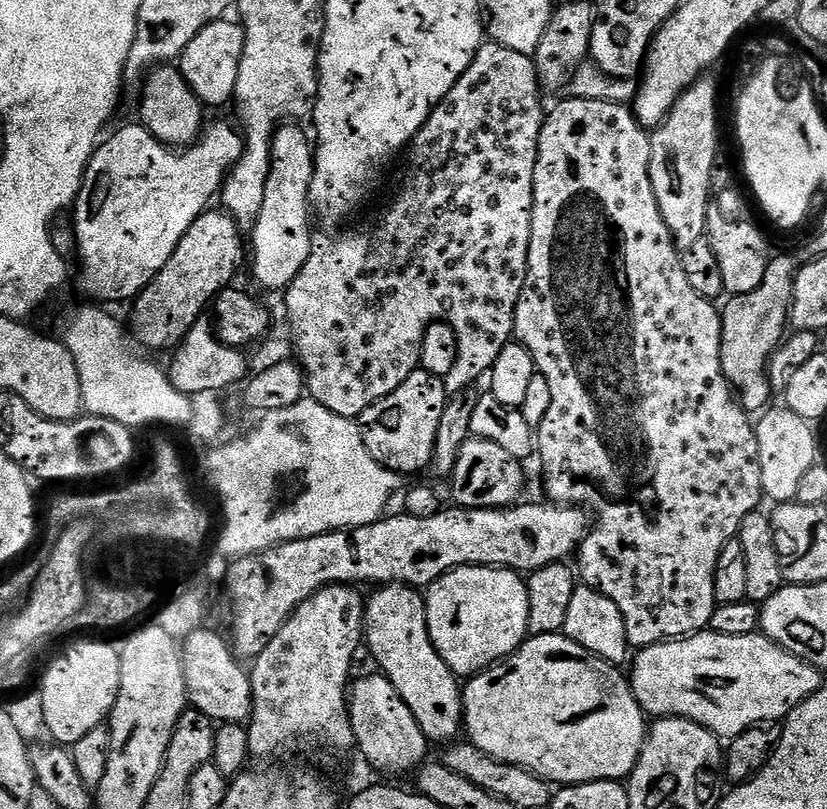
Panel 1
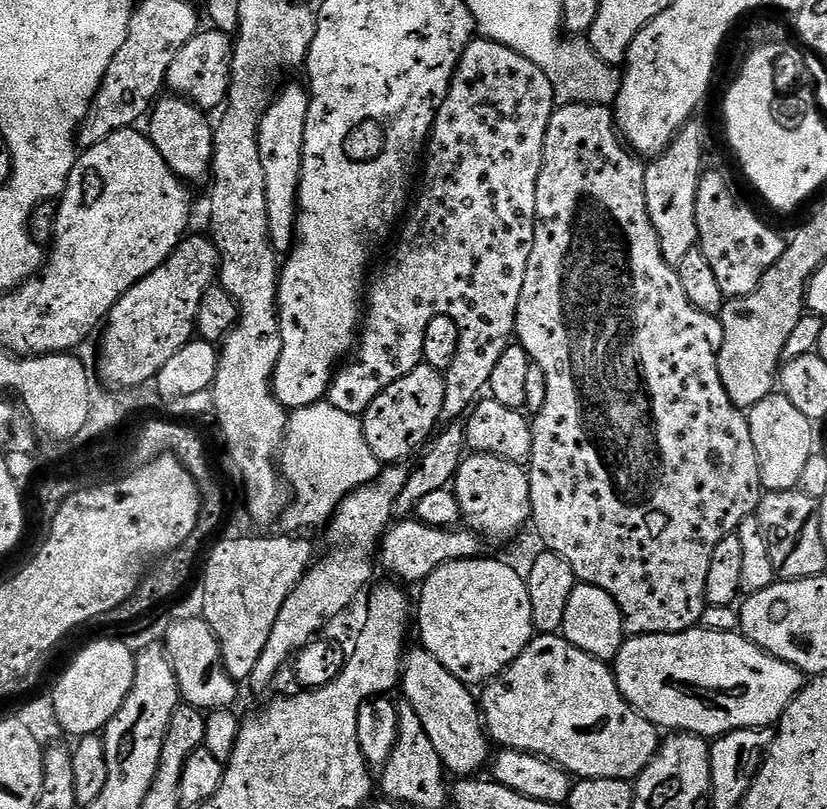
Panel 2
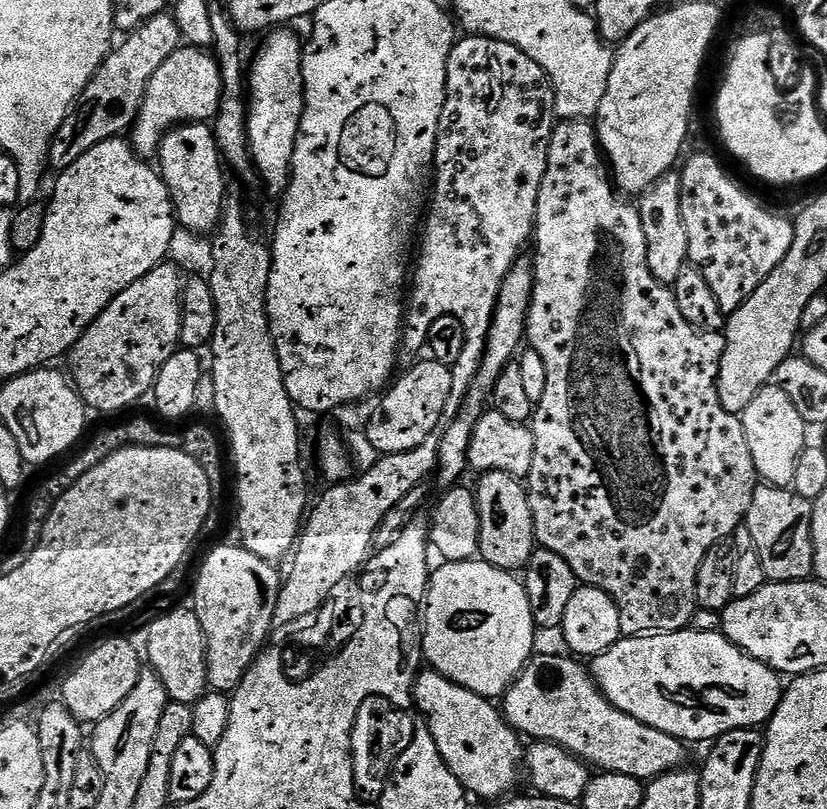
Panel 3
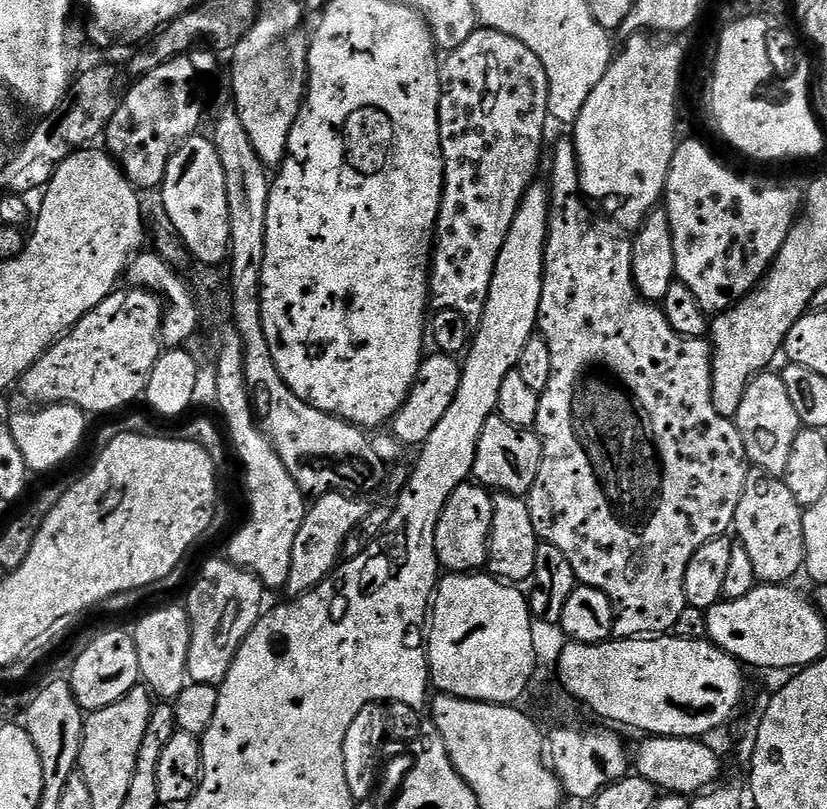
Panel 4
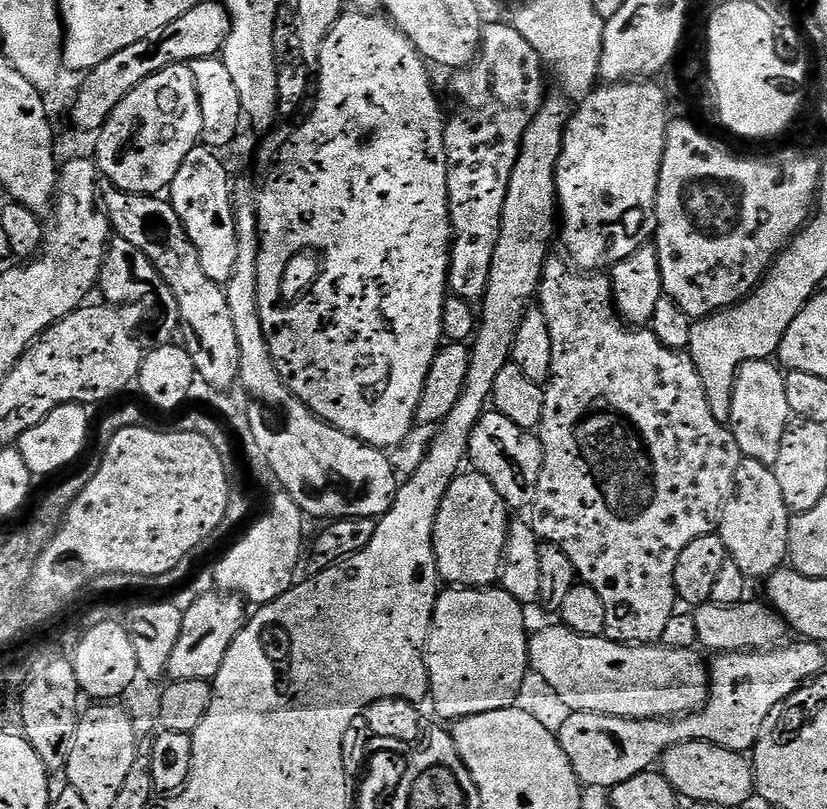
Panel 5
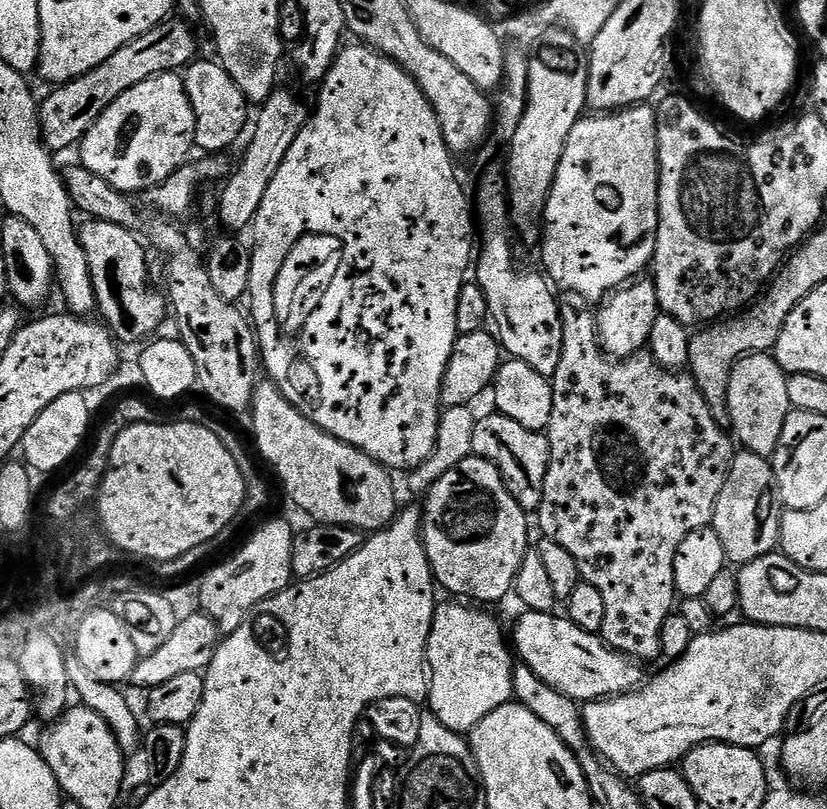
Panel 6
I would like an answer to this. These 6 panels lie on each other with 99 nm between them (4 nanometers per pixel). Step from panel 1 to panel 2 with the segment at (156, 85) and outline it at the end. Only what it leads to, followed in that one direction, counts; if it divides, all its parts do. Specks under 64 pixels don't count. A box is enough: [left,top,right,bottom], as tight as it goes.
[146,94,213,182]

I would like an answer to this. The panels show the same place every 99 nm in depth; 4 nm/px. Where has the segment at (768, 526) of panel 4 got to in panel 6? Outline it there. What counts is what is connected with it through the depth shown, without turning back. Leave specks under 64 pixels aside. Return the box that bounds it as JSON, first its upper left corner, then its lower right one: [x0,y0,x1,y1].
[710,450,780,565]

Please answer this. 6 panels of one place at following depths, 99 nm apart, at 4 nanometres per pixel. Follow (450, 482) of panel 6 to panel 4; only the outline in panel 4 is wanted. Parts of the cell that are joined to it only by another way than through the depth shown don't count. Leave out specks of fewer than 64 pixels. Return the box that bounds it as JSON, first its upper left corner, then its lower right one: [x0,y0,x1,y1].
[436,482,494,574]

